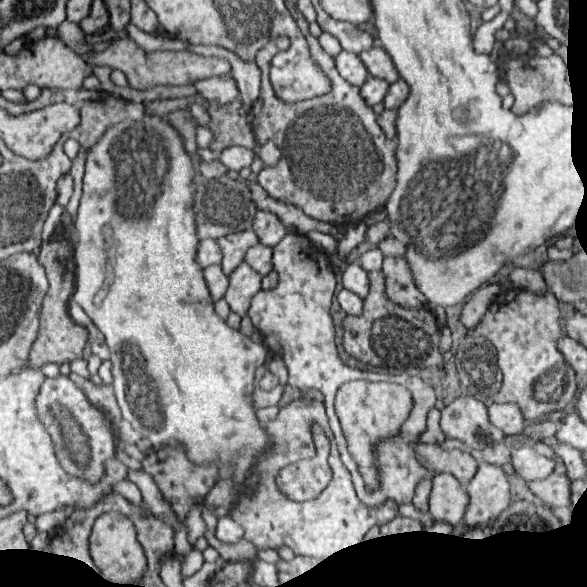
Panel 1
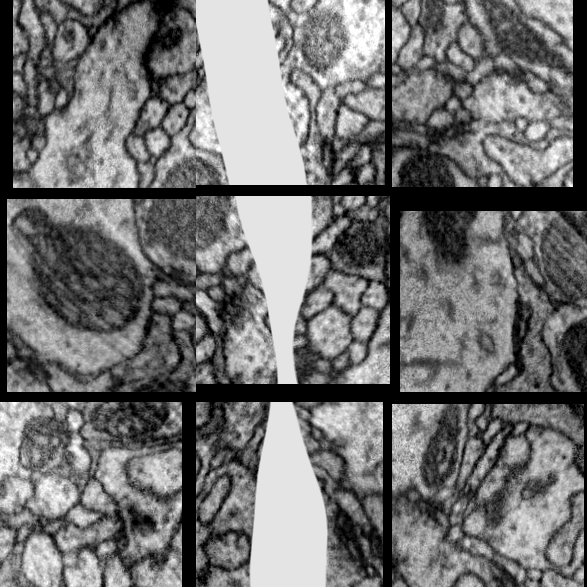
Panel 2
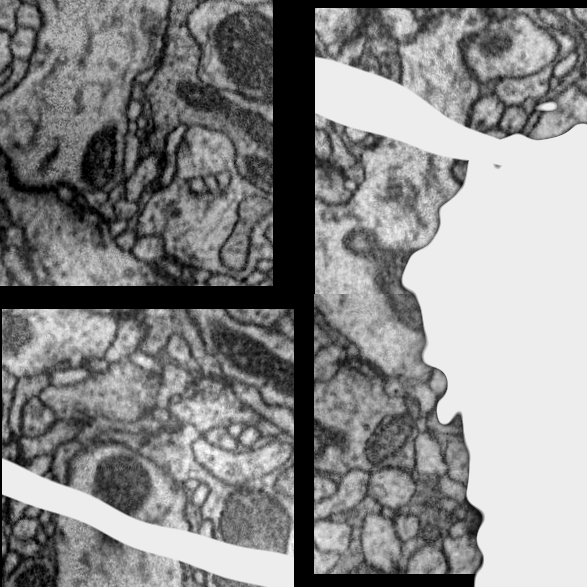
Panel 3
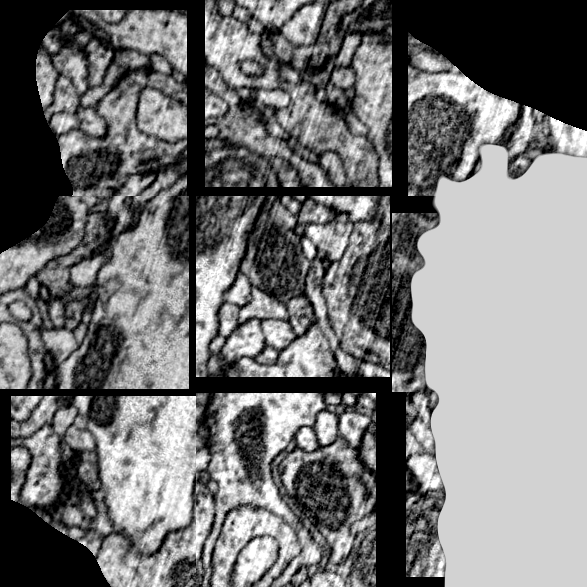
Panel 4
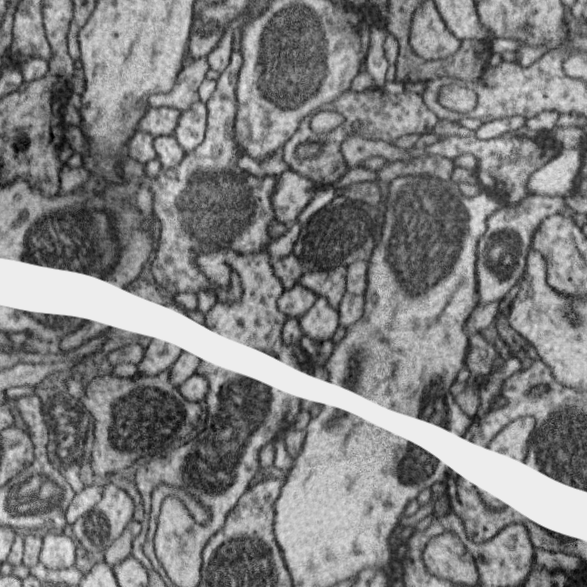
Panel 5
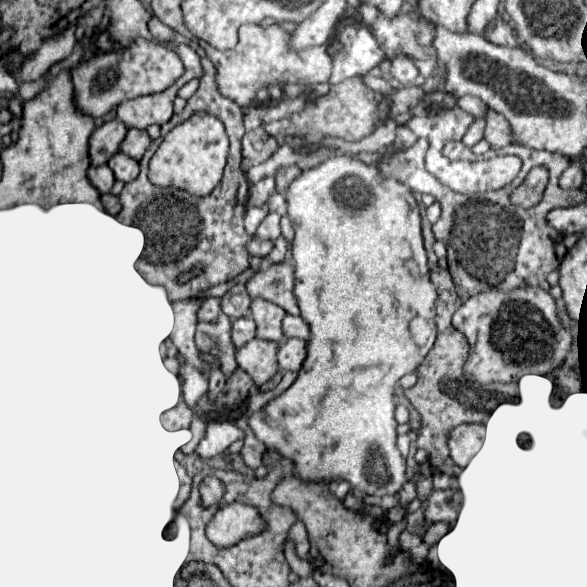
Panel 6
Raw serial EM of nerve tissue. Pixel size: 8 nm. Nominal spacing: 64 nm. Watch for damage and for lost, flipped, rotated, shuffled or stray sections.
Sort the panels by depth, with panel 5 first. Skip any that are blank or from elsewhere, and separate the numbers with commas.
5, 4, 1, 2, 3, 6

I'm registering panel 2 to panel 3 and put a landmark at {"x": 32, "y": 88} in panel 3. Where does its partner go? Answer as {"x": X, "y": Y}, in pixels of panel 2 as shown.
{"x": 372, "y": 370}

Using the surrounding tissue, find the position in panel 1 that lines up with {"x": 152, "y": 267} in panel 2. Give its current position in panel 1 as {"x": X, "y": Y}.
{"x": 383, "y": 203}

